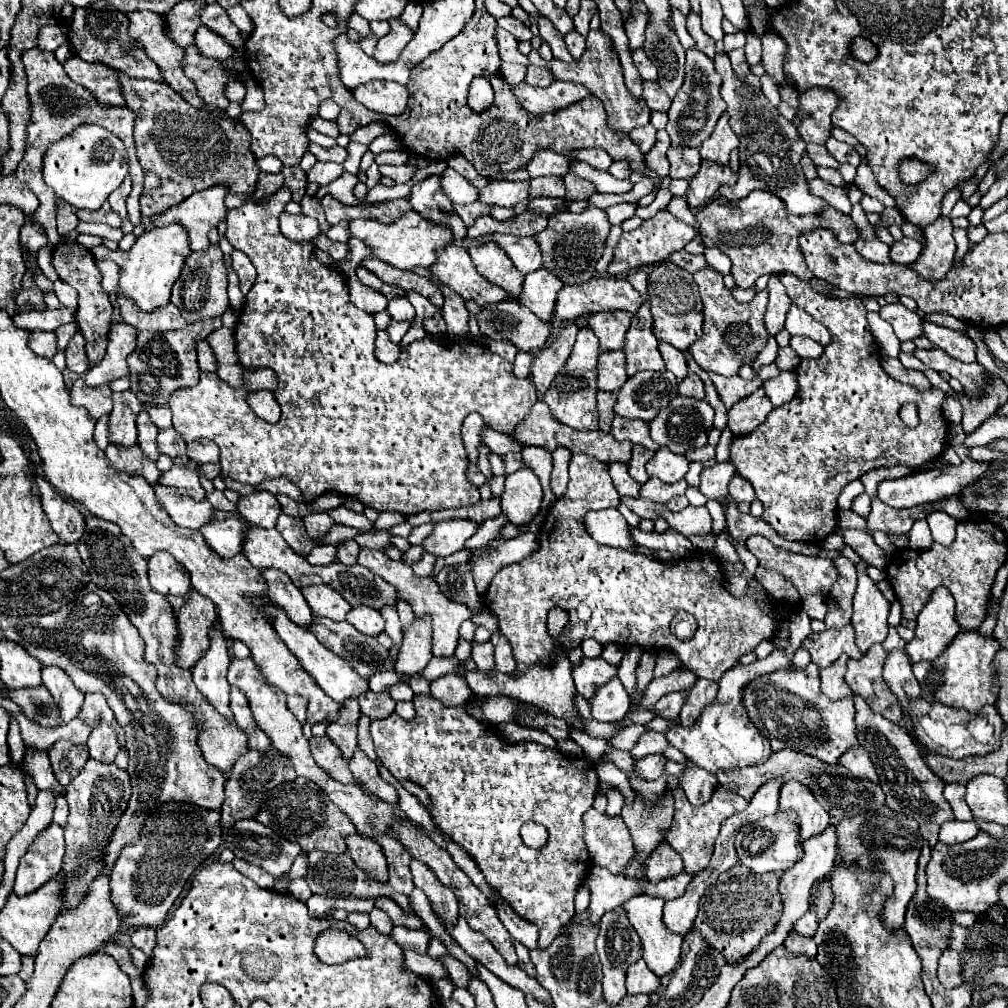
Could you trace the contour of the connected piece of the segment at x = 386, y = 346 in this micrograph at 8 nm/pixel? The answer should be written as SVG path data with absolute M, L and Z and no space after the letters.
M378 330L376 336L376 350L374 350L376 358L378 358L380 362L384 362L384 364L392 364L394 360L398 360L400 352L402 352L400 344L394 344L394 342L388 338L386 331Z

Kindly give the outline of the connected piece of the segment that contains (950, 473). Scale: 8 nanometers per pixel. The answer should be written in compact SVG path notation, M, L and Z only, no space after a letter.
M962 444L956 446L958 456L962 458L960 466L948 466L948 468L940 468L940 470L926 470L926 472L916 472L916 474L908 474L906 478L898 478L898 480L886 480L878 486L878 498L892 506L892 508L914 508L918 504L924 502L934 502L938 498L944 496L952 496L958 494L962 486L978 480L980 476L984 476L988 472L988 462L976 462L968 456L968 448L964 448Z

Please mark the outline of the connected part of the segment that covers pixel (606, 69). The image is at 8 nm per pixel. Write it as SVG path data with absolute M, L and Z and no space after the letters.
M590 30L586 38L587 48L582 57L576 62L562 62L562 60L550 60L546 62L546 66L552 70L554 76L558 76L558 80L572 80L572 82L580 82L586 88L592 88L594 96L598 96L604 102L606 114L608 114L608 126L614 132L620 134L630 134L630 130L638 128L638 126L646 126L650 122L650 108L646 106L646 102L640 98L636 100L634 96L630 96L630 92L624 86L624 76L622 76L622 66L618 62L613 40L604 32L599 30Z

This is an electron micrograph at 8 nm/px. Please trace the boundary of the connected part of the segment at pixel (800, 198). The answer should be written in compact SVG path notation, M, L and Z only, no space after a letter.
M726 54L714 56L714 68L722 76L722 98L728 104L728 116L730 126L740 138L740 170L738 180L734 186L720 186L720 194L732 202L746 198L752 190L766 190L772 194L778 194L782 198L786 210L794 216L804 214L820 214L824 208L828 208L828 202L820 196L814 196L808 188L808 180L802 172L800 158L806 154L806 142L798 134L796 126L788 122L784 116L778 114L778 110L766 100L762 92L754 92L742 78L738 78L730 66L730 60Z

